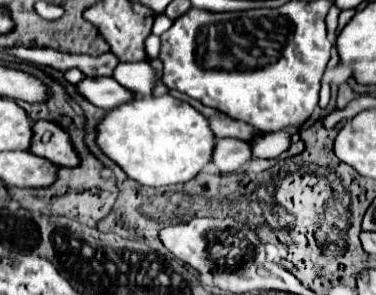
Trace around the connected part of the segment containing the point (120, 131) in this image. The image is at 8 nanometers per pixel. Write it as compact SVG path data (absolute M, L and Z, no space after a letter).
M169 94L133 98L131 102L109 110L97 124L95 142L131 180L153 188L195 178L199 170L211 162L211 150L215 148L215 136L205 116Z

